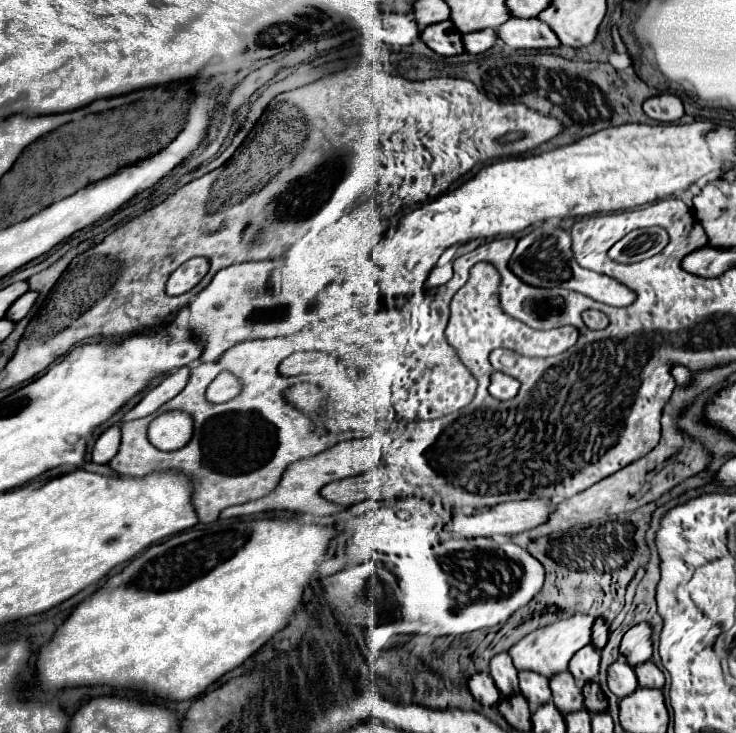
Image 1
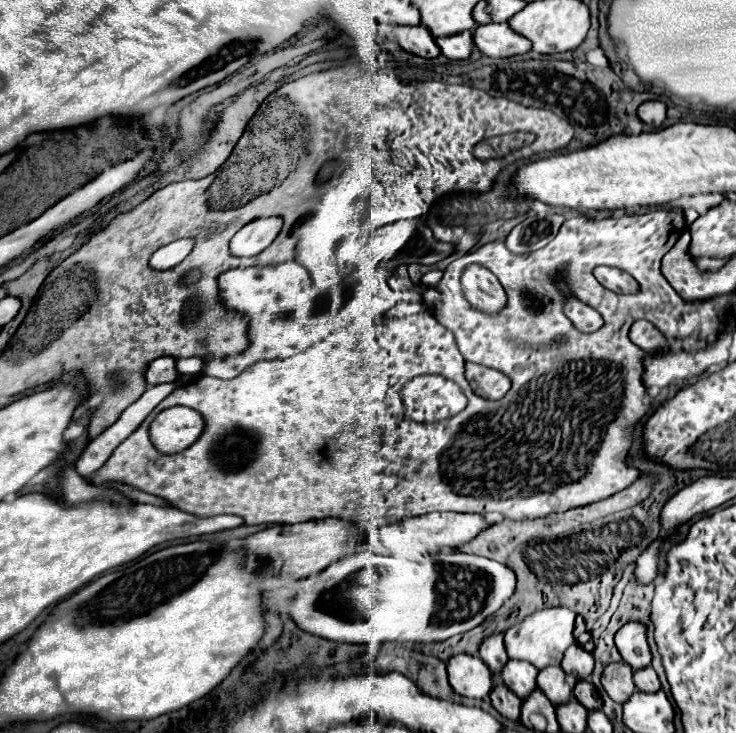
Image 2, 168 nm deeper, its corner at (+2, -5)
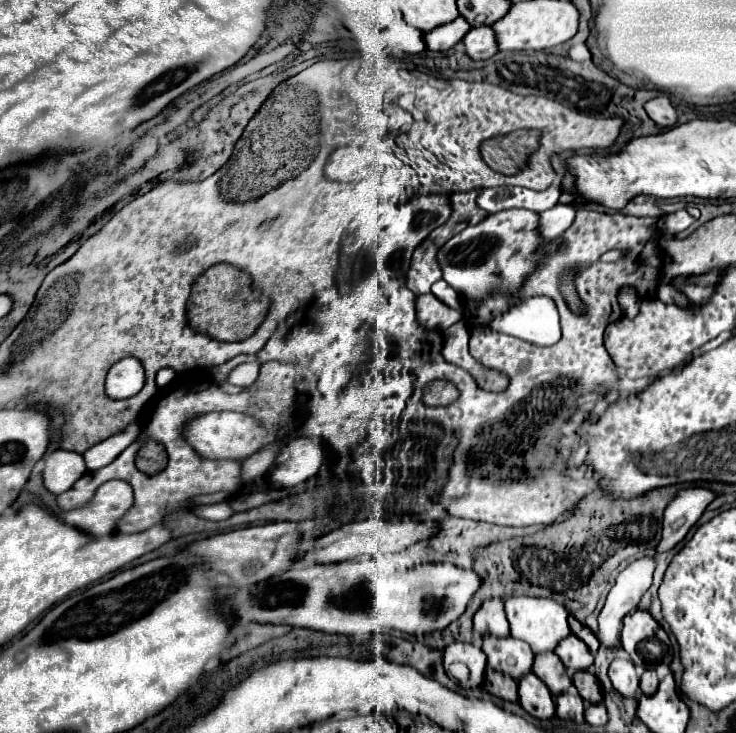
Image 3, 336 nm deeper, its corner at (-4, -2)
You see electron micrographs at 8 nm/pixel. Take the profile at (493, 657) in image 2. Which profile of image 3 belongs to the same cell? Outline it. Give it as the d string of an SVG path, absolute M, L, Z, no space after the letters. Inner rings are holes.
M501 599L485 601L483 607L473 617L473 629L475 629L475 635L479 635L479 637L483 637L483 635L507 637L509 625L507 625L507 617L503 613L503 601Z

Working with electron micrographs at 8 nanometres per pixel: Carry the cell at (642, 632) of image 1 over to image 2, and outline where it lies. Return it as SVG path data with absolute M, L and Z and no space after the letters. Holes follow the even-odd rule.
M627 622L617 634L615 634L615 646L619 648L623 660L633 668L645 668L651 664L651 650L647 644L645 626L641 622Z

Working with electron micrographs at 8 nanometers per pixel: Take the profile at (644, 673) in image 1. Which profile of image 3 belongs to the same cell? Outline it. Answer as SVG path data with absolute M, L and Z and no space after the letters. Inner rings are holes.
M647 669L643 675L641 675L641 691L645 695L653 695L655 689L659 687L659 677L653 669Z

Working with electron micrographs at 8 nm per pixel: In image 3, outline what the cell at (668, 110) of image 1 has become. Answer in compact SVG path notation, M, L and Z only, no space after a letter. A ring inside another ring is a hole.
M661 95L657 99L647 101L645 111L651 121L655 121L659 127L673 127L677 123L675 109L669 103L669 95Z

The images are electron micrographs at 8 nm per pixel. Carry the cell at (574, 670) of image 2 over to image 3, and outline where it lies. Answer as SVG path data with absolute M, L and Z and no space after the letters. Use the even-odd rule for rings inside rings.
M575 635L565 637L565 639L557 645L555 653L559 655L559 659L563 661L563 665L567 667L569 675L573 675L575 671L591 669L591 665L593 665L593 655L591 655L591 651L589 651L587 645L585 645L579 637L575 637Z

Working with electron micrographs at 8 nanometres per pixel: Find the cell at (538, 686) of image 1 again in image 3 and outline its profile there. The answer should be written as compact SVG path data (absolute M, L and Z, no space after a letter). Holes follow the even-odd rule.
M507 637L507 639L497 639L497 645L483 649L487 653L491 669L499 673L507 673L515 681L521 681L527 673L531 673L535 653L527 643Z

